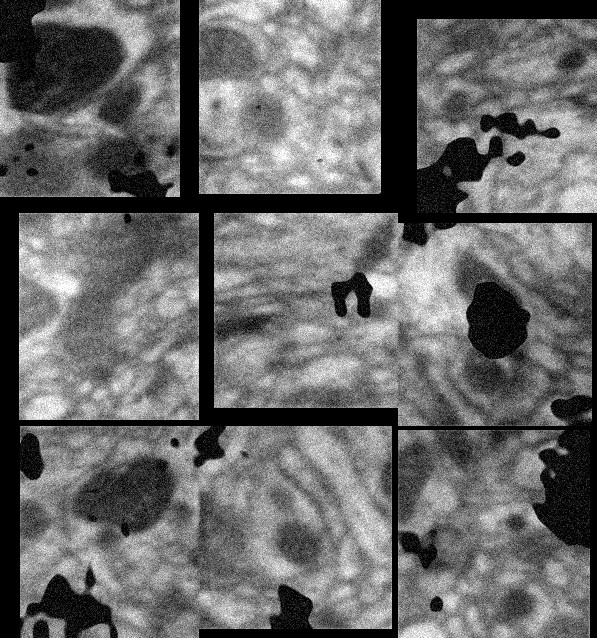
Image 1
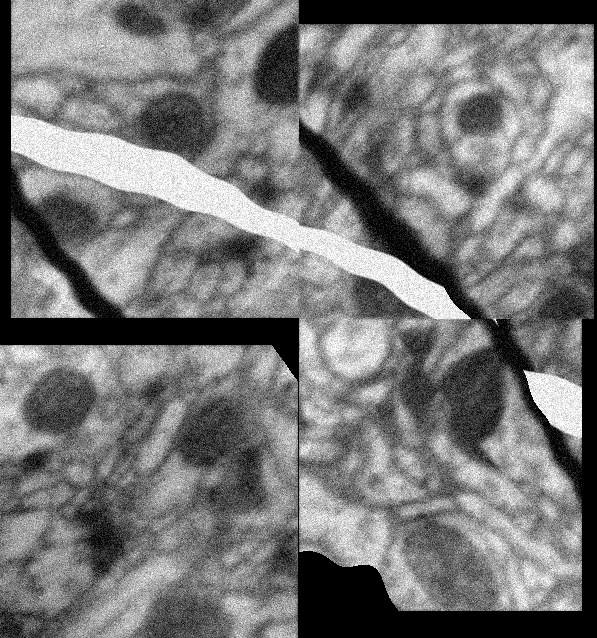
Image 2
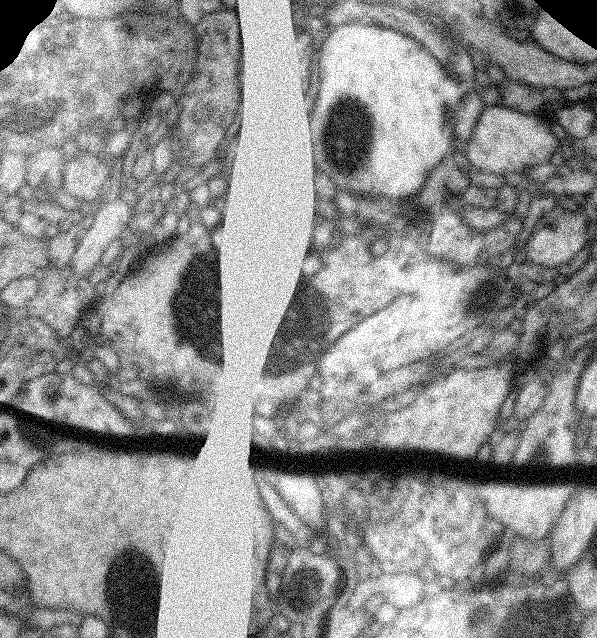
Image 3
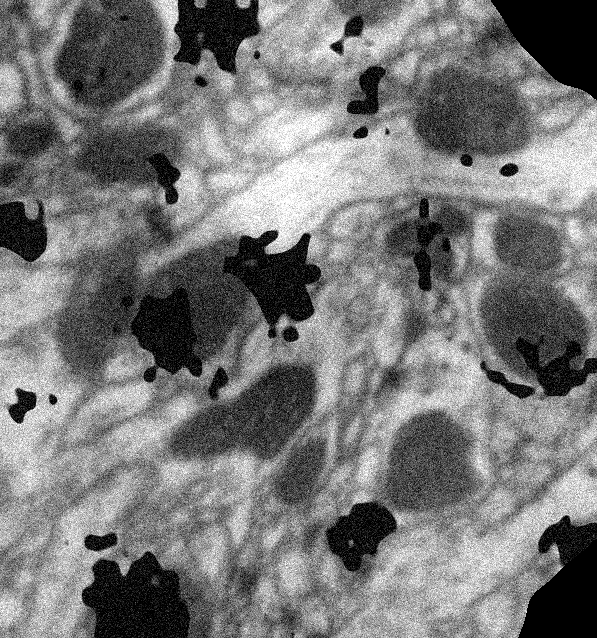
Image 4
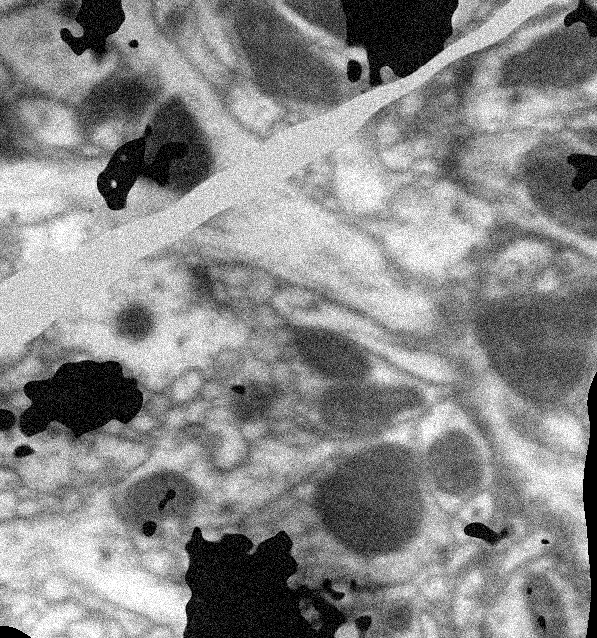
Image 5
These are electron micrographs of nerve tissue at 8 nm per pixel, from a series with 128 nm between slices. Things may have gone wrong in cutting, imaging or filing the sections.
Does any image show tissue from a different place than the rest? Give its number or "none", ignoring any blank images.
3

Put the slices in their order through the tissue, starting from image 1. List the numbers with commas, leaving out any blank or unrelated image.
1, 2, 5, 4

